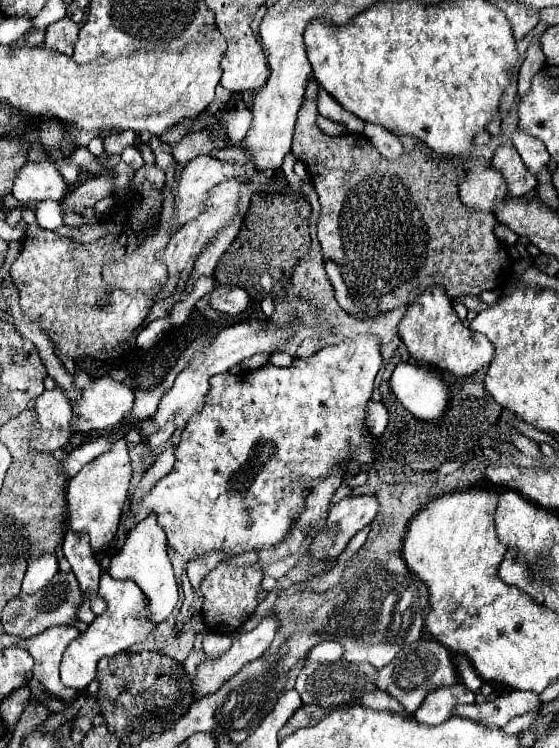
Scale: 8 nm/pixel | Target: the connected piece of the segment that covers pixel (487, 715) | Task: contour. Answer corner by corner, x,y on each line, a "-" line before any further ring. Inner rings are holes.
511,691
507,695
497,697
495,701
485,701
481,705
459,705
453,715
467,717
471,721
477,721
485,727
503,727
513,717
539,711
541,701
537,693
523,693
523,691

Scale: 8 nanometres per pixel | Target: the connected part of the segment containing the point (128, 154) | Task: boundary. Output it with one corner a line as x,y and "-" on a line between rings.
135,145
127,147
127,149
121,153
121,159
123,159
127,165
131,165
133,169
141,169
141,167
143,167
143,157
141,157
141,151
139,151

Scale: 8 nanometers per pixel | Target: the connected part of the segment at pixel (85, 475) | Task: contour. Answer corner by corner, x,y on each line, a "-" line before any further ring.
125,439
115,441
103,457
87,463
75,477
69,479
67,485
67,505
69,505
69,523
67,527
73,531
87,531
91,537
91,545
95,551
103,551
115,537
115,529
119,525
123,505
127,501
127,487
131,479
131,461
127,455

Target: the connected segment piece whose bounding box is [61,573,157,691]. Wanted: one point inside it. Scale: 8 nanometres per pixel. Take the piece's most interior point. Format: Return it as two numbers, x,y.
120,626

